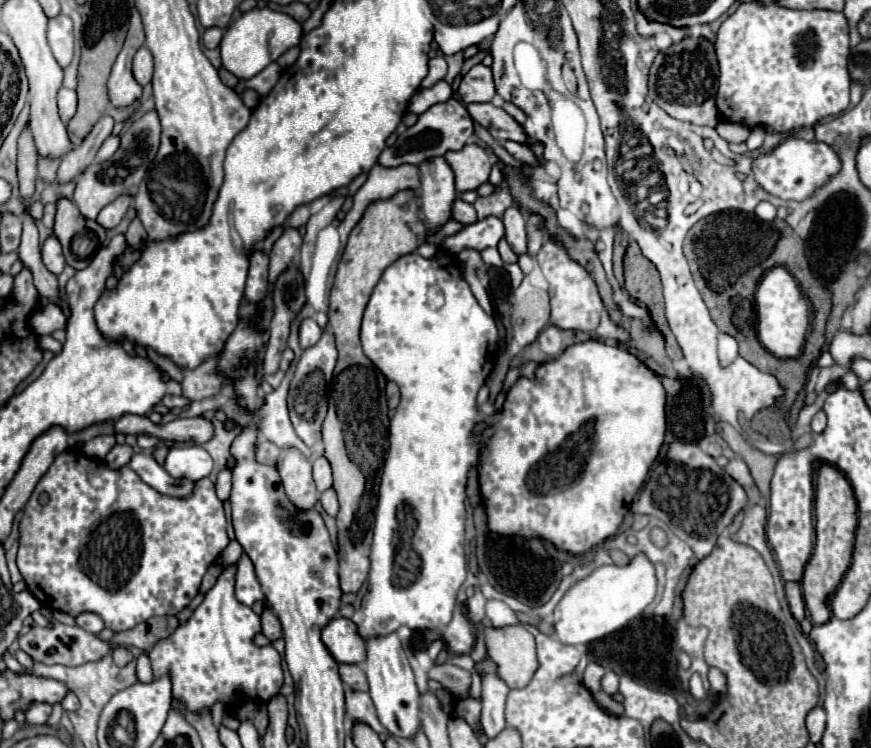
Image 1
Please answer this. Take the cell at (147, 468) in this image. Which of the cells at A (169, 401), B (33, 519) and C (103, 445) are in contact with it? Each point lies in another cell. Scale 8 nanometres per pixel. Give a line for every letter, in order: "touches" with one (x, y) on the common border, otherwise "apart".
A: apart
B: touches (157, 489)
C: apart

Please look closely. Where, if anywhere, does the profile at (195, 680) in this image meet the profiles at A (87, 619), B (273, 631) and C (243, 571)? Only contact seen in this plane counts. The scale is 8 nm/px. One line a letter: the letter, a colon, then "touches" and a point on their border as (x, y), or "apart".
A: apart
B: touches (260, 625)
C: touches (234, 590)

